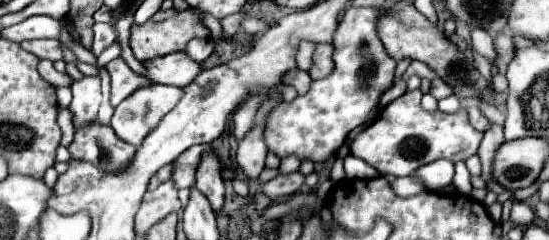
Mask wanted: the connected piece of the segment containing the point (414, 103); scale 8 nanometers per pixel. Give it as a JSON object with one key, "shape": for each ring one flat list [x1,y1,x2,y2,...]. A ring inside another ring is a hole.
{"shape":[[407,90,403,96,385,106,375,122,351,142,351,154,371,164,379,174,409,176,417,168,439,158,453,158,453,162,467,160,477,152,481,138,483,132,469,124,465,110,455,114,443,114,439,110,425,112,421,108,421,90]]}

